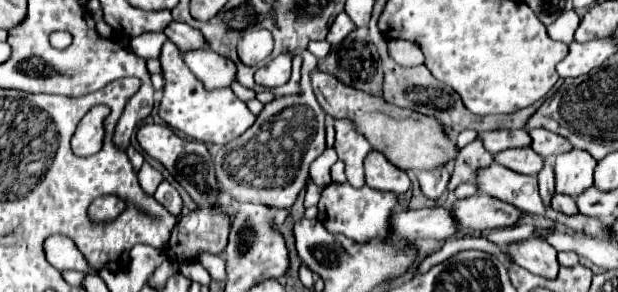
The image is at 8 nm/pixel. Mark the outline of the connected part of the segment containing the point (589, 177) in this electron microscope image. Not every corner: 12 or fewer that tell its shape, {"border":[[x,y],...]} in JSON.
{"border":[[579,148],[555,158],[555,190],[593,186],[597,160]]}

